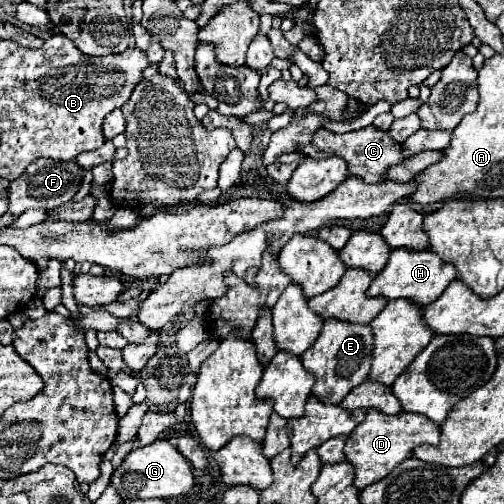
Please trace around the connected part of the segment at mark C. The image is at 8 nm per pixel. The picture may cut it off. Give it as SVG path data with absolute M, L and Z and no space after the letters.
M374 125L358 129L358 131L350 131L350 133L332 133L328 129L318 129L314 133L314 139L308 145L300 145L298 151L314 157L314 159L324 159L330 155L338 155L348 163L348 171L350 175L362 177L366 183L380 183L382 177L386 175L386 171L394 165L400 165L404 161L402 157L402 145L398 145L388 131L380 131Z

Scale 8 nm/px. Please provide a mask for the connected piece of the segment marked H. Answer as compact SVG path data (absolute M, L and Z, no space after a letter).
M394 249L390 253L386 267L372 279L372 285L366 291L366 295L370 297L384 295L388 299L406 297L420 305L428 305L442 295L442 291L448 287L452 279L454 279L454 265L446 265L446 261L434 257L434 253L430 253L428 249L422 249L422 253L410 253L410 249Z

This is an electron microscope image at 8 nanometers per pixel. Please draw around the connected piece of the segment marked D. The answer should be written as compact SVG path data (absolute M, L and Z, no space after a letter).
M370 409L364 421L354 429L354 433L350 433L344 447L346 459L356 469L354 485L362 491L364 487L384 479L402 461L410 459L418 445L422 443L438 445L438 441L440 441L440 425L434 425L434 421L430 421L428 417L422 417L420 413L402 411L398 415L384 415L384 413L378 413L378 409Z

